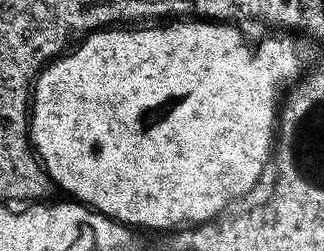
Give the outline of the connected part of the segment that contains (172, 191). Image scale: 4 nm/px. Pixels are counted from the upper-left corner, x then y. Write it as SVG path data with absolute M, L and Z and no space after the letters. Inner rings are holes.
M172 19L167 23L156 23L153 29L140 27L109 27L89 33L83 41L67 52L48 62L40 71L30 94L30 140L36 156L40 158L48 173L49 182L65 189L69 198L75 199L91 209L97 209L115 221L140 229L172 229L202 225L205 221L217 220L231 201L244 197L260 181L268 160L274 153L274 142L278 137L278 110L282 94L304 76L304 45L299 36L280 35L268 37L255 49L244 38L236 23L225 23L220 19Z

